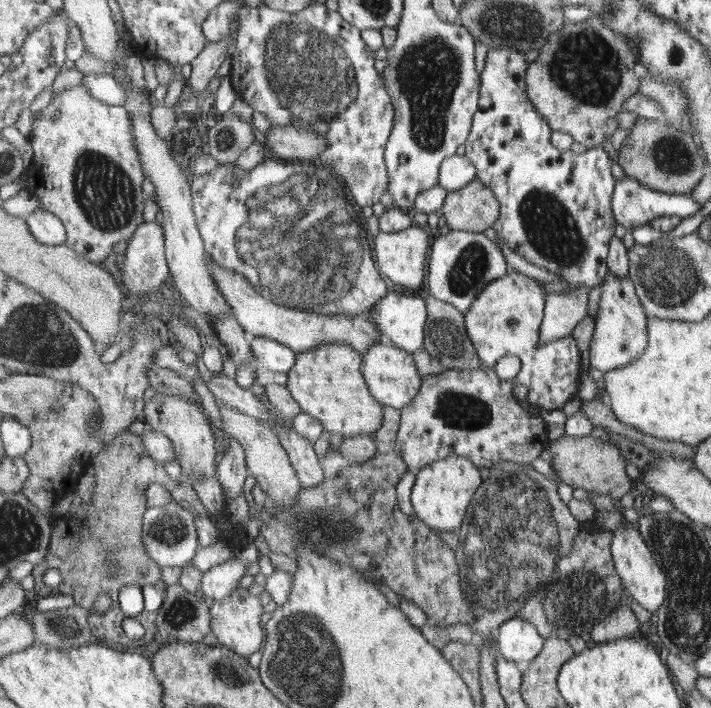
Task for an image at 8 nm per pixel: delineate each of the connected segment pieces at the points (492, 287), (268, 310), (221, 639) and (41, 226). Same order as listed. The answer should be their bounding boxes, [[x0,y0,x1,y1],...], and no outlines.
[[465,270,581,409],[208,257,385,355],[210,588,266,657],[26,208,67,246]]

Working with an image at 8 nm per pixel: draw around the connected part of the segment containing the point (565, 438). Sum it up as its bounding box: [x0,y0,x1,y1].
[551,434,638,498]

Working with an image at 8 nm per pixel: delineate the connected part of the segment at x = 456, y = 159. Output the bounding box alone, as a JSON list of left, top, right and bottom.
[440,154,477,192]

